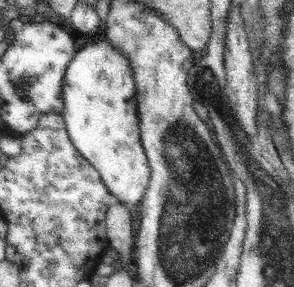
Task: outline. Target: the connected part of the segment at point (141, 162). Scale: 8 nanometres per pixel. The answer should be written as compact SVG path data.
M102 32L88 36L85 43L78 47L77 53L68 63L62 83L64 108L60 114L66 123L70 141L76 151L100 174L108 192L122 204L140 202L144 198L150 179L148 159L141 144L138 103L135 99L137 92L132 69L129 60L111 45Z

